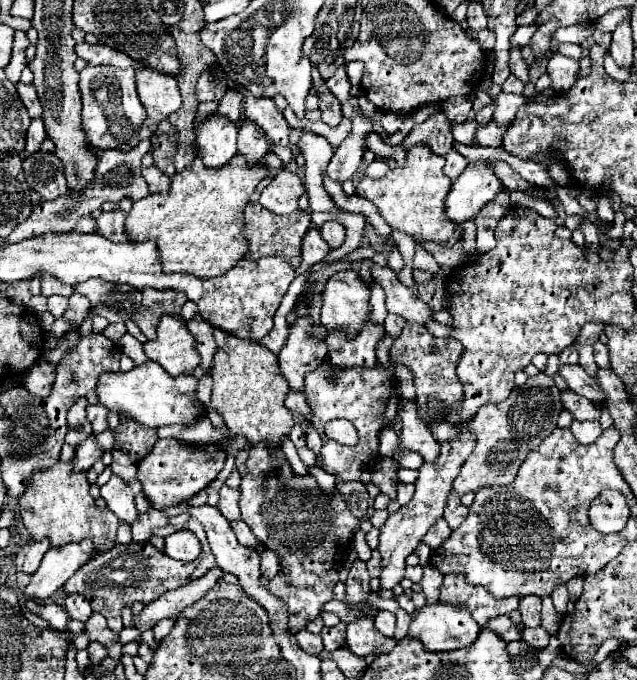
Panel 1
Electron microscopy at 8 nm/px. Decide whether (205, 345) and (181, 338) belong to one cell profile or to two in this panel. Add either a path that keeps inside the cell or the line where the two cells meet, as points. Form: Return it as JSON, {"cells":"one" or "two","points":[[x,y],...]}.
{"cells":"two","points":[[186,323],[188,330],[192,333],[192,336],[194,337],[195,351],[198,351],[198,354],[200,355],[200,365]]}

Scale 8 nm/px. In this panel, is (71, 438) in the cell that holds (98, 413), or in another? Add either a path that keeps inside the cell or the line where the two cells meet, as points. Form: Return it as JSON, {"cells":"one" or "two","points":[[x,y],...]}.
{"cells":"two","points":[[89,404],[86,408],[86,414],[88,420],[90,421],[90,424],[92,425],[92,430],[94,434]]}

